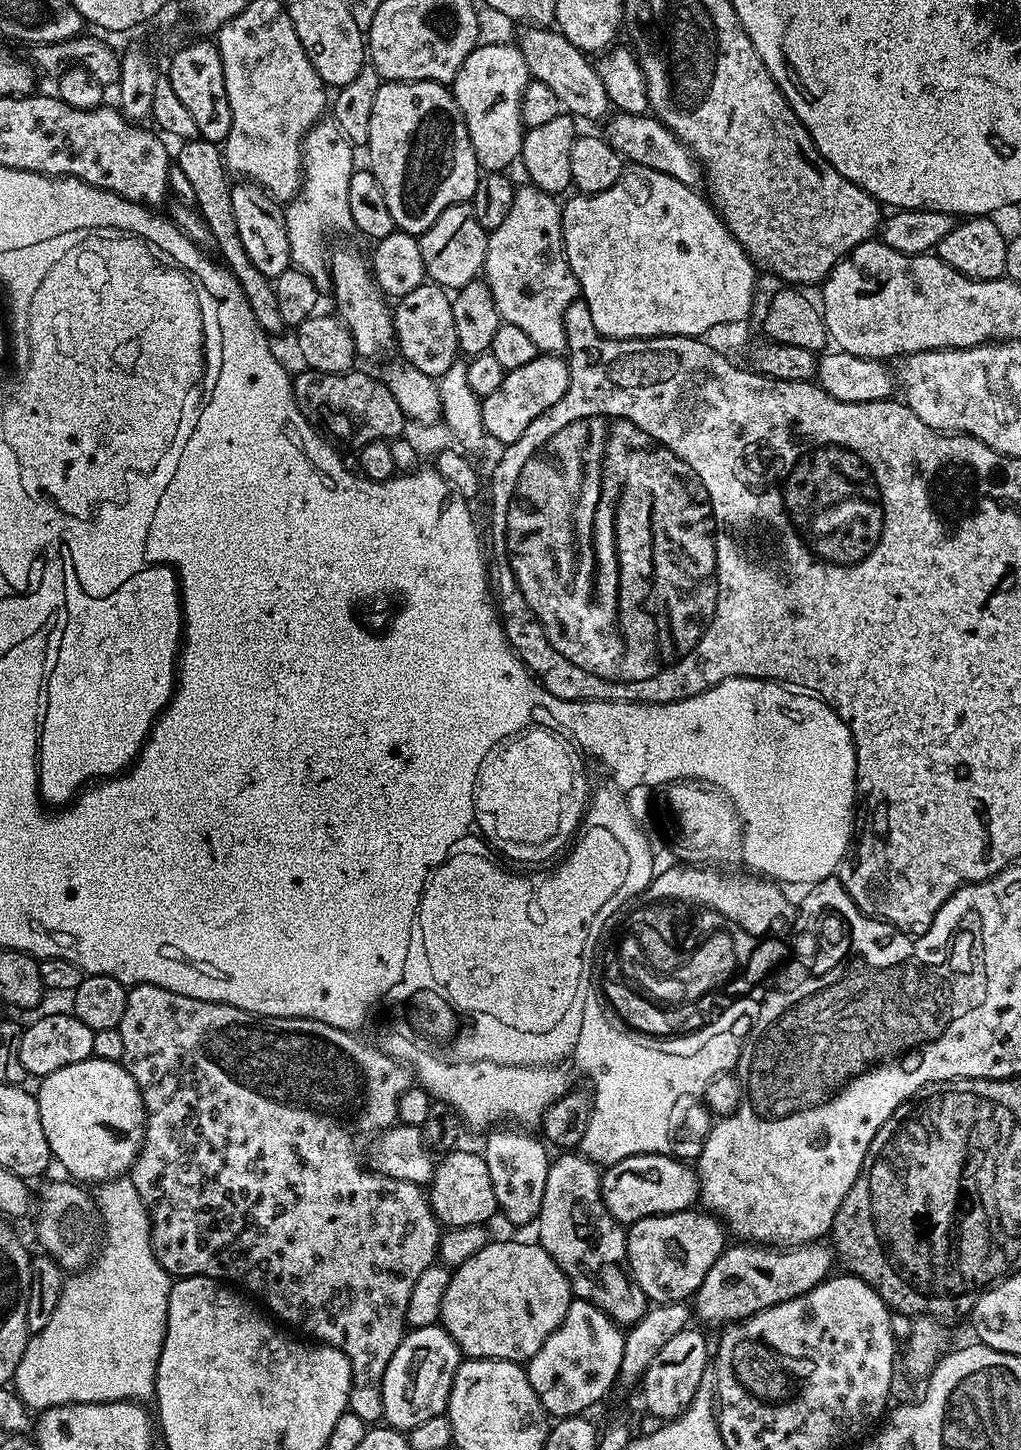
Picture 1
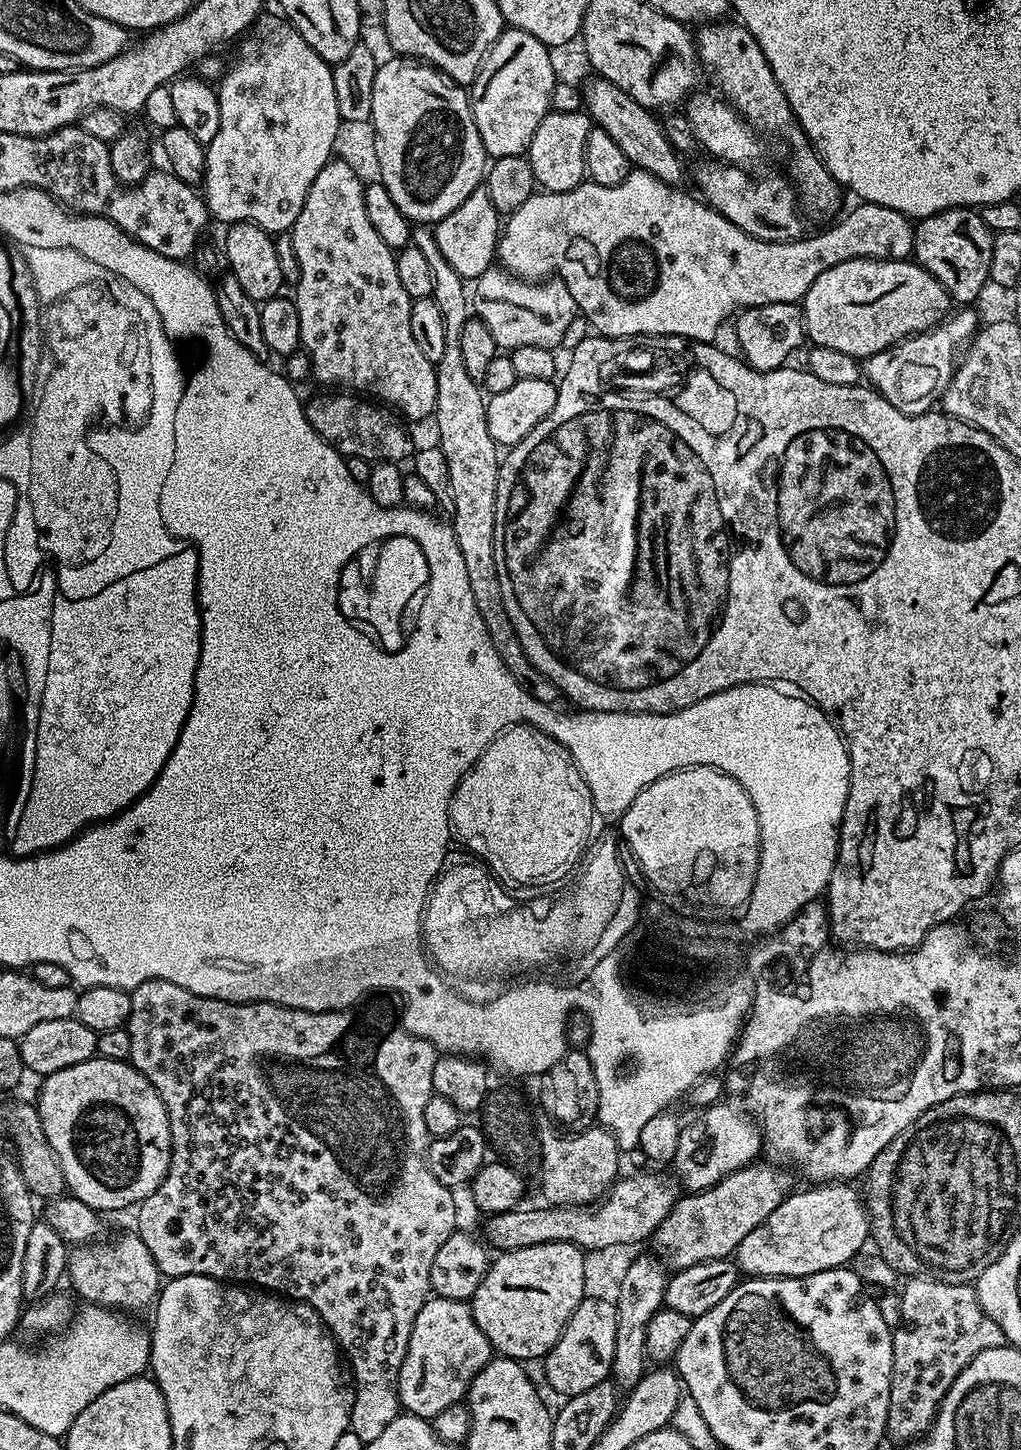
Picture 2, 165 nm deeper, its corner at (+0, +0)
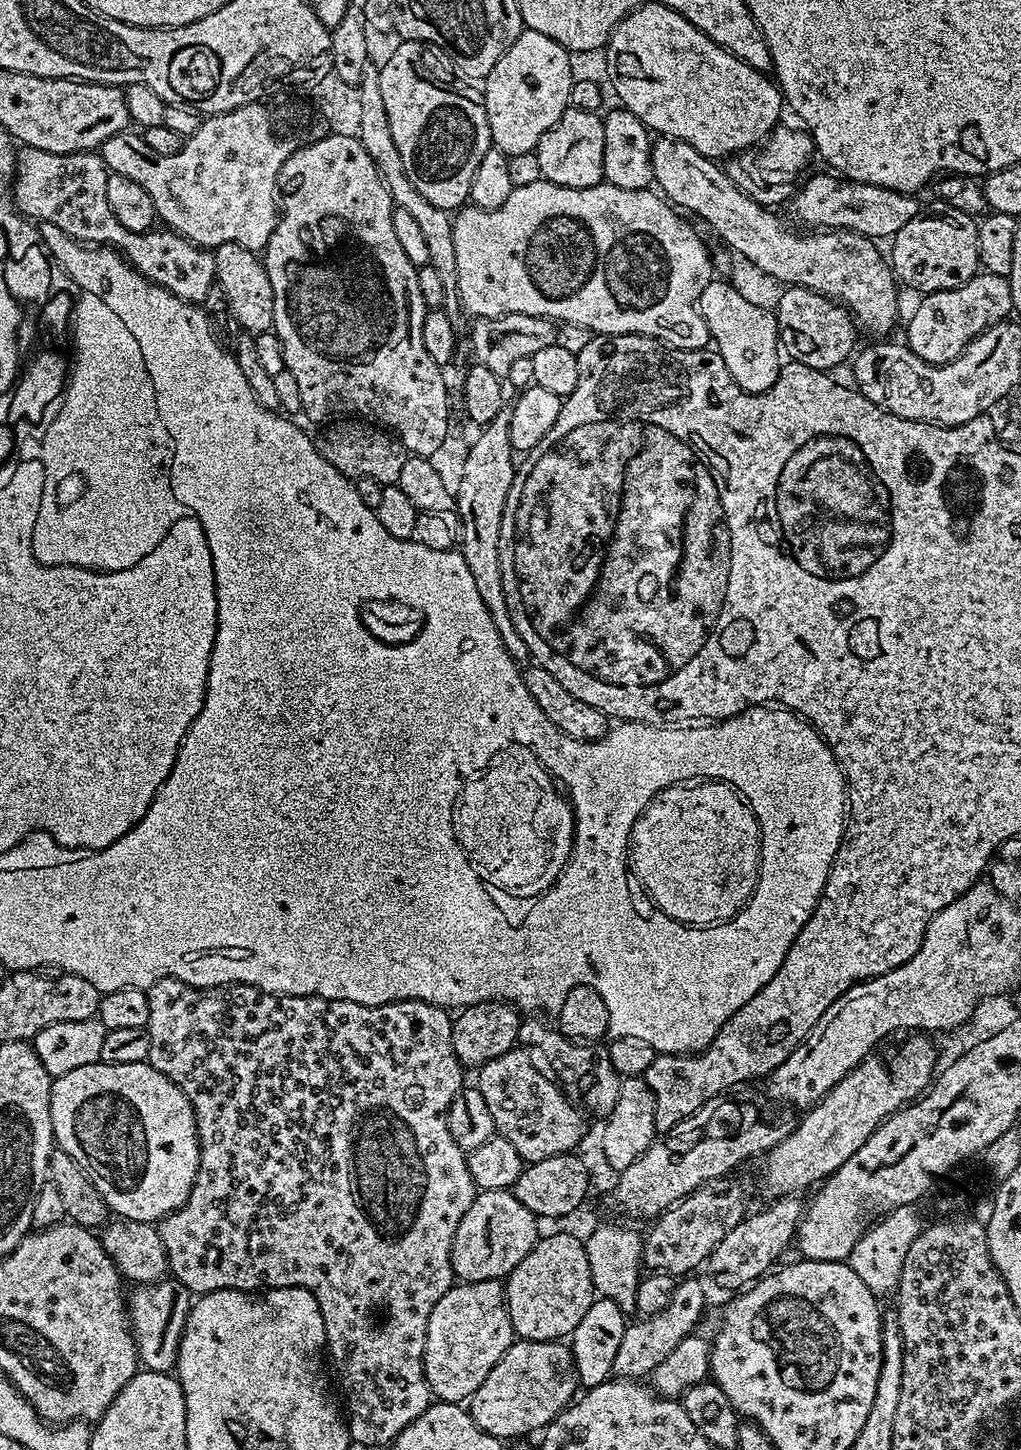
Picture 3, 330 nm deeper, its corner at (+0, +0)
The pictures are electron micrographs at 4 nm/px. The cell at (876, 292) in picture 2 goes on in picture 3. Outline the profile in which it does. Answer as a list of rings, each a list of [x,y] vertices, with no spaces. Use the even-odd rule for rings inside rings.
[[[788,286],[783,291],[780,301],[774,304],[783,355],[789,361],[821,370],[833,370],[844,359],[845,363],[857,347],[858,325],[852,313],[809,288]]]

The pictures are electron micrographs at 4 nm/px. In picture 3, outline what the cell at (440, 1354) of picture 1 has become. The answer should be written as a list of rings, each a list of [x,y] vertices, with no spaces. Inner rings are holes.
[[[498,1280],[482,1282],[453,1283],[442,1298],[438,1298],[438,1306],[430,1310],[430,1322],[426,1326],[426,1346],[424,1347],[424,1373],[428,1389],[437,1401],[445,1404],[460,1404],[486,1382],[486,1374],[494,1370],[496,1363],[504,1357],[506,1350],[514,1343],[514,1333],[510,1314],[504,1297],[504,1286]]]

